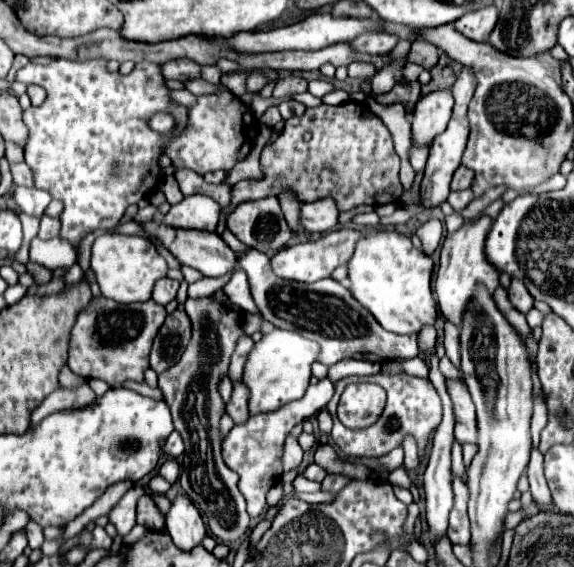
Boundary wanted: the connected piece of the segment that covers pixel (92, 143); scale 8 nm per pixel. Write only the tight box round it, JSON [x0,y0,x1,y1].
[16,58,174,246]

